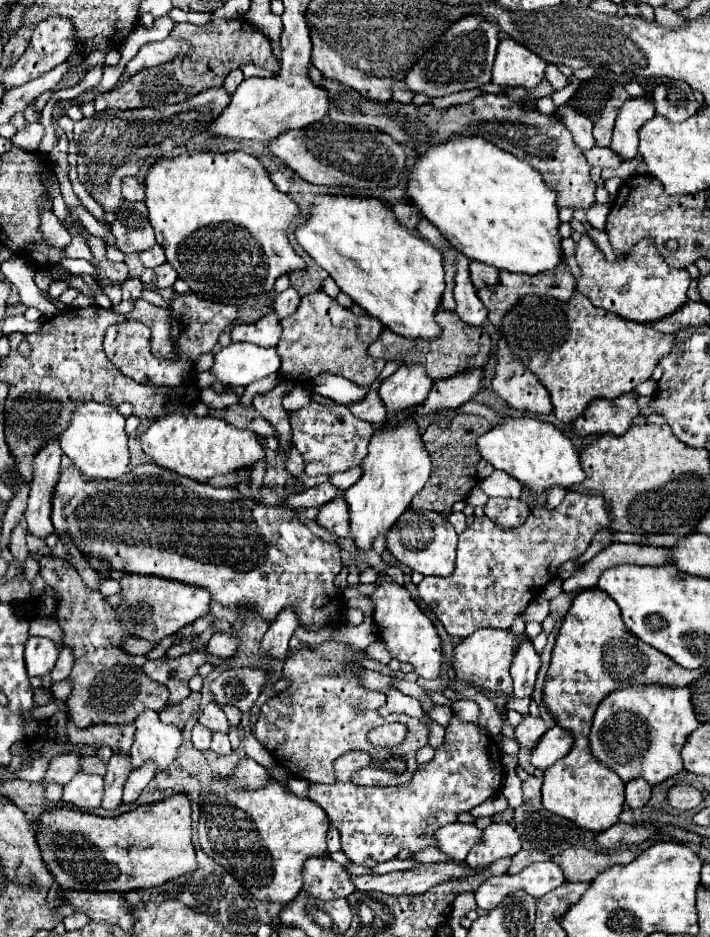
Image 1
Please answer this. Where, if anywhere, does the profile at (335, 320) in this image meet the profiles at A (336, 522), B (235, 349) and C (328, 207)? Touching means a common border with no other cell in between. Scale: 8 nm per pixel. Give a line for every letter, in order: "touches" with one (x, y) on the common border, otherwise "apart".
A: apart
B: touches (280, 359)
C: touches (376, 319)

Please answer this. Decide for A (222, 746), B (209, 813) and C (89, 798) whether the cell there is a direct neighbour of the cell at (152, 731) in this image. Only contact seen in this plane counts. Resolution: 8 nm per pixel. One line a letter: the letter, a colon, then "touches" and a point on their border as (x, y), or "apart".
A: apart
B: apart
C: apart

